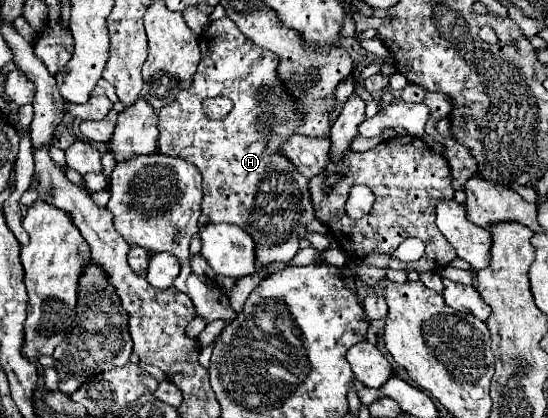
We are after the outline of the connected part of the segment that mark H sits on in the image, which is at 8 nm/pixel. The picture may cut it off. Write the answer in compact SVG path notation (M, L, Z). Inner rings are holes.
M230 18L210 22L198 38L202 48L202 60L192 86L180 92L172 104L160 108L158 116L158 150L172 154L194 164L204 178L202 214L212 222L230 222L240 226L252 236L256 244L256 266L268 266L272 262L290 262L300 250L300 240L308 234L308 224L316 220L312 206L308 178L282 154L282 144L302 126L302 114L298 100L286 90L278 78L278 56L270 50L254 46ZM214 96L228 96L234 106L224 120L210 120L202 112L202 100Z

